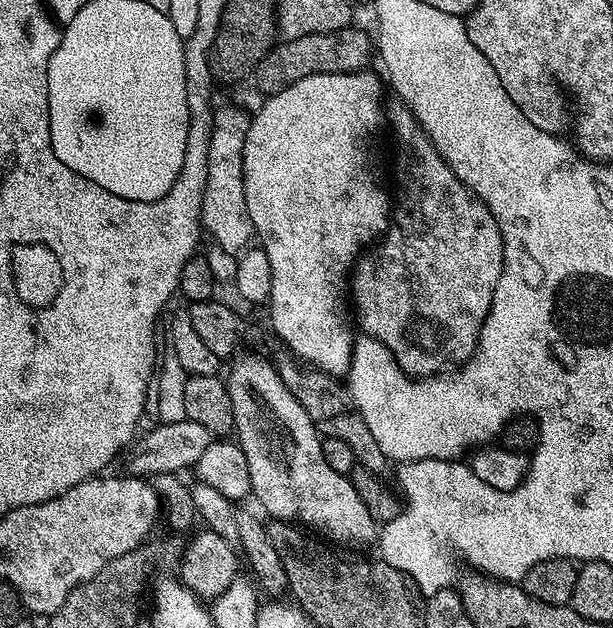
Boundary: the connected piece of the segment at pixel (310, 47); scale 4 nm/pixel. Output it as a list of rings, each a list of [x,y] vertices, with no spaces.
[[[352,29],[298,36],[273,45],[270,53],[258,63],[254,71],[254,79],[260,85],[262,95],[277,94],[279,90],[311,74],[355,74],[363,71],[367,67],[364,65],[374,58],[374,46],[369,35],[367,38],[362,31]]]

